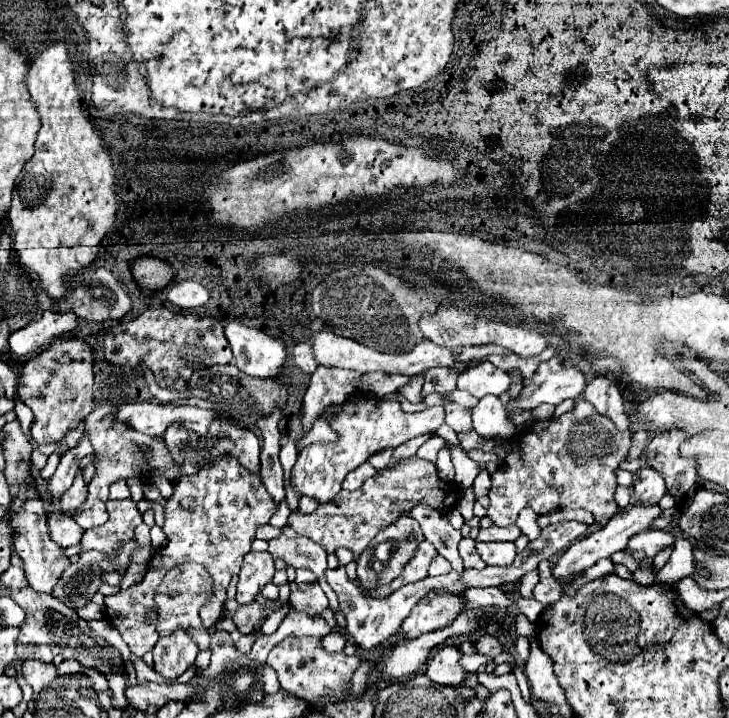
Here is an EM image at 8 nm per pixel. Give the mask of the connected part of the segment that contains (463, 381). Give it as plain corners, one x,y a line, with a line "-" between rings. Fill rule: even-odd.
484,362
477,367
467,367
457,377
457,389
465,389
477,399
492,394
499,396
509,389
509,375
490,362

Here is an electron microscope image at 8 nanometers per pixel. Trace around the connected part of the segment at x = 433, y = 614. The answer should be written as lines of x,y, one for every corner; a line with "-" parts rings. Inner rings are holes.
431,591
415,609
409,613
409,617
401,625
401,635
407,639
415,639
419,635
443,629
447,623
451,623
459,613
463,611
463,603
457,595

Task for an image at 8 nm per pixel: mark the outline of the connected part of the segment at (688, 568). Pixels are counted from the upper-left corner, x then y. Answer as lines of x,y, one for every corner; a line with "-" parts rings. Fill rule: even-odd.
679,537
679,539
675,541
675,549
673,549
667,565
657,573
655,583
671,585
671,583
675,583
675,581
681,581
681,579
693,577
693,575
709,577
711,573
709,573
707,569
697,567
695,557
693,557
693,547
691,547
689,539
681,539
681,537

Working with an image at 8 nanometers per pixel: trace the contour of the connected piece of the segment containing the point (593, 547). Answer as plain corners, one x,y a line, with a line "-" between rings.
633,505
633,507
629,507
629,509
621,511
621,513
617,513
617,515
615,515
615,517
613,517
613,519
611,519
603,529
597,529
597,531
591,533
587,539
581,539
581,541
573,543
567,551
563,551
563,555
559,557
557,565
553,567
553,575
555,575
557,579
567,577
567,575
571,575
571,573
577,573
577,571
589,569
589,567
595,565
599,559
603,559
603,557
611,557
615,551
625,549
629,537
633,537
633,535
637,535
637,533
649,529
651,521
653,521
655,517
659,517
659,513
661,513
659,505
653,505
653,507

